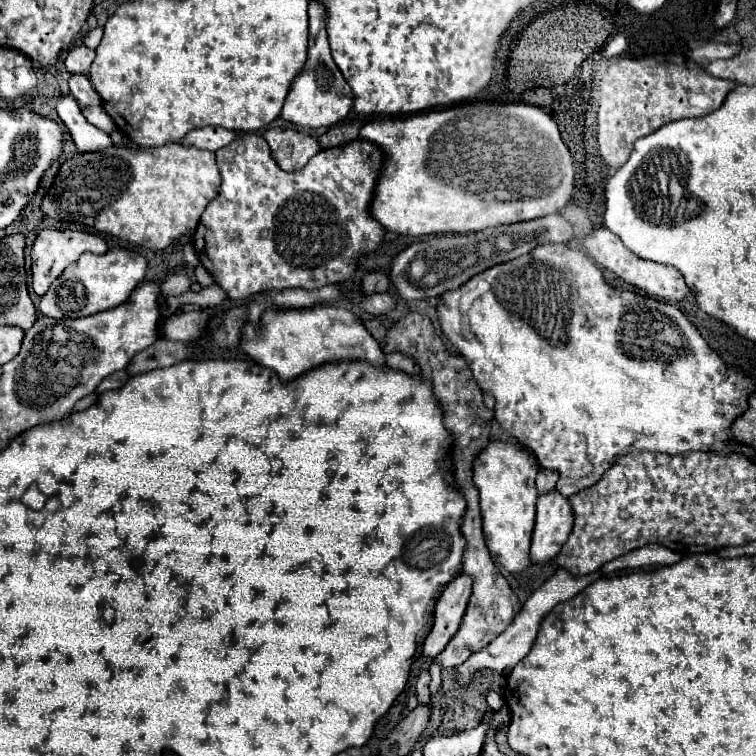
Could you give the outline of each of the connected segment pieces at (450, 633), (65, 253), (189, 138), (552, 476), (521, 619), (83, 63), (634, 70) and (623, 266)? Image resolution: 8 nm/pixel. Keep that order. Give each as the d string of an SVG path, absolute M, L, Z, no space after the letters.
M460 575L448 583L434 607L434 627L422 645L426 657L436 657L448 641L456 635L462 617L466 613L468 599L472 595L472 577Z
M68 227L68 229L44 229L40 231L40 235L36 237L34 245L32 245L32 289L36 295L44 295L48 291L48 287L52 285L52 281L70 265L74 263L82 253L106 253L106 241L90 231L82 231L76 227Z
M202 127L202 129L190 131L182 139L182 145L194 145L194 147L200 147L200 149L218 151L220 147L226 147L228 143L232 143L234 137L236 137L236 133L228 131L224 127Z
M540 469L538 471L538 477L536 477L536 489L538 493L546 493L546 491L552 491L556 487L556 481L558 481L558 471L550 471L550 469Z
M556 571L542 587L538 587L532 597L524 603L522 611L516 615L514 623L500 635L496 637L488 647L484 647L482 651L476 651L472 653L472 657L468 657L460 667L456 667L456 681L460 687L466 687L470 685L472 677L476 671L480 669L492 669L492 671L498 671L500 675L508 675L530 651L534 639L536 639L536 633L538 633L538 627L542 623L542 619L560 603L560 601L568 601L572 599L574 595L578 595L586 585L590 585L592 581L600 579L600 571L596 571L596 575L584 575L584 579L572 579L572 575L566 575L566 571Z
M78 45L78 47L72 47L68 51L68 57L66 57L66 69L70 73L80 73L80 75L88 75L90 71L90 65L96 57L96 51L94 49L88 49L86 45Z
M682 55L670 57L642 57L642 59L616 59L600 81L598 101L598 147L606 165L622 167L628 161L636 139L654 133L670 121L684 117L704 117L716 111L726 95L736 87L728 79L708 75L696 61Z
M604 227L592 231L592 233L590 233L586 239L582 239L582 241L578 241L578 239L572 241L572 245L576 245L576 243L580 245L580 249L582 249L590 259L594 259L594 263L596 263L598 267L604 267L604 269L616 273L616 275L618 275L620 279L624 279L626 283L644 289L650 297L660 297L660 299L664 299L664 301L668 301L668 303L678 303L680 299L684 299L684 297L688 295L688 287L686 287L684 277L680 275L680 271L676 271L674 267L668 267L668 265L658 265L658 263L640 259L638 255L634 255L630 249L626 249L626 247L622 245L622 241L620 241L618 235L614 235L612 231L608 231L608 229L604 229Z

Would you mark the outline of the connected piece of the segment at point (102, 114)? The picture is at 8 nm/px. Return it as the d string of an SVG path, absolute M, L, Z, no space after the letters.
M98 105L98 107L82 107L82 115L86 117L88 123L92 123L94 127L102 129L104 133L112 133L114 131L114 123L110 119L110 115L106 115L106 111Z

